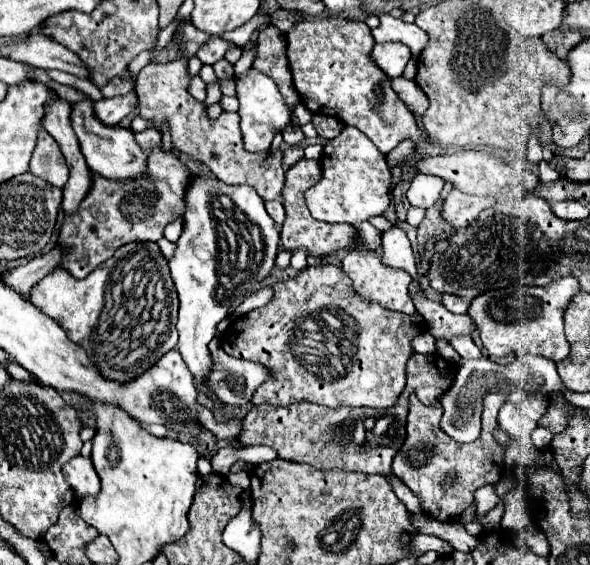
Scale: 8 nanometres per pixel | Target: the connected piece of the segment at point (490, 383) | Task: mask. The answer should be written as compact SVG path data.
M523 356L515 362L501 366L497 362L491 362L489 358L479 360L465 360L461 358L457 362L455 382L453 386L439 398L443 416L441 416L441 428L457 442L473 442L481 433L481 415L483 411L482 401L489 392L511 392L515 388L525 390L527 394L549 394L555 390L563 392L563 386L559 384L559 376L555 372L555 362L543 358L543 356Z

